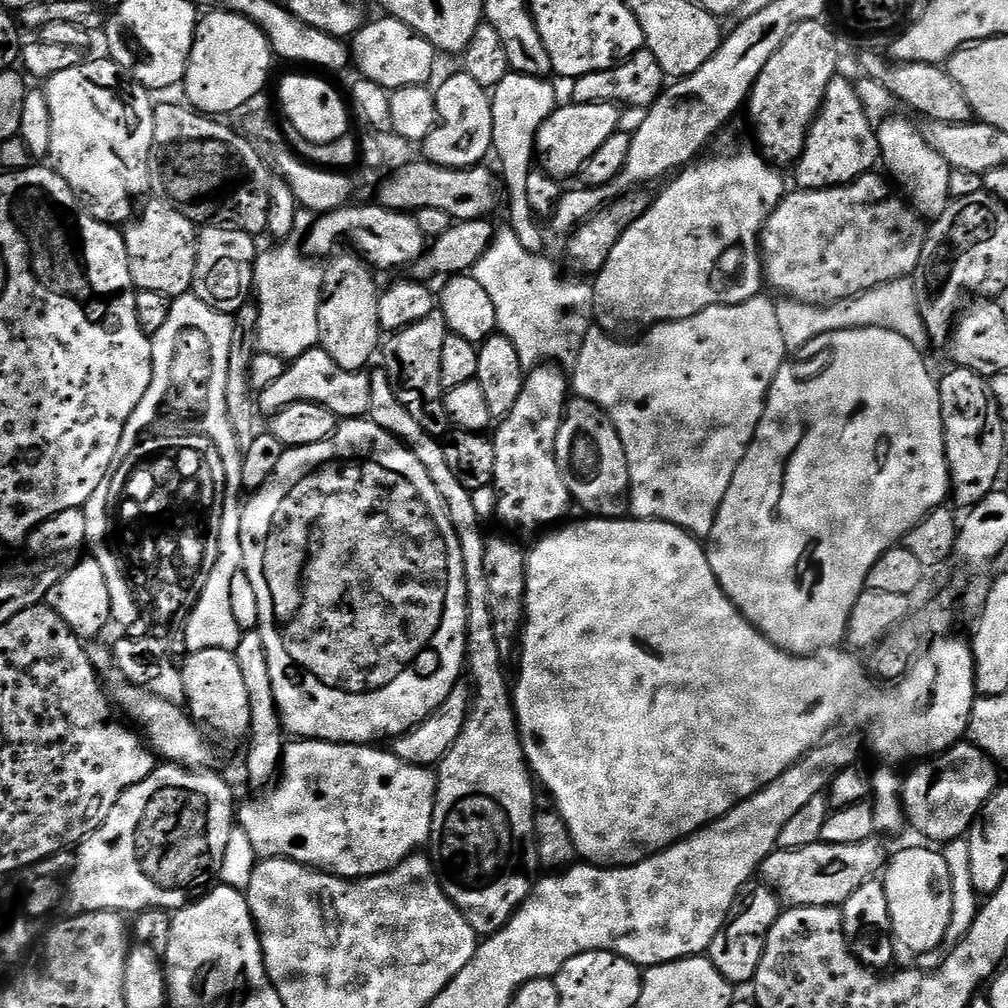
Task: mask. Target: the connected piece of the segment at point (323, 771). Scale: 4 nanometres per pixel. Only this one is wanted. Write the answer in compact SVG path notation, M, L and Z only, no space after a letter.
M296 738L296 739L293 739L293 740L292 740L292 741L291 741L291 742L288 742L288 743L285 743L285 745L284 745L284 755L283 755L283 757L282 757L282 771L281 771L281 772L280 772L280 773L279 773L279 776L278 776L278 779L277 779L277 780L276 780L276 781L275 781L275 783L273 783L273 784L272 784L272 785L271 785L271 787L269 787L269 788L268 788L268 789L267 789L267 791L265 791L265 792L264 792L264 793L263 793L263 794L260 794L260 795L264 795L264 794L265 794L265 796L260 796L260 797L258 797L258 798L257 798L257 800L252 800L252 801L250 801L250 802L249 802L249 804L244 804L244 805L243 805L243 804L242 804L242 803L241 803L241 804L240 804L240 805L239 805L239 808L238 808L238 824L239 824L239 827L241 827L241 828L244 828L244 829L245 829L245 830L246 830L246 835L247 835L247 836L249 836L249 837L250 837L250 843L251 843L251 844L253 844L253 846L254 846L254 850L255 850L255 851L256 851L256 855L257 855L257 857L260 857L260 858L263 858L263 859L265 859L265 860L278 860L278 859L281 859L281 858L283 858L283 859L286 859L286 860L296 860L296 861L297 861L297 862L298 862L298 863L300 863L300 864L307 864L307 865L309 865L309 866L311 866L311 867L313 867L313 868L315 868L315 869L317 869L317 870L323 870L323 871L326 871L326 872L331 872L331 873L332 873L332 875L334 875L334 876L342 876L342 877L345 877L345 878L359 878L359 877L361 877L361 876L377 876L377 875L378 875L378 874L382 874L382 873L383 873L383 872L388 872L388 871L389 871L389 870L391 870L391 868L396 868L396 867L398 867L398 865L399 865L399 864L401 864L401 863L402 863L402 861L403 861L403 860L404 860L404 859L406 859L406 857L407 857L407 856L411 856L411 855L413 855L413 854L416 854L416 853L419 853L419 852L420 852L420 851L421 851L421 849L423 849L423 848L420 848L420 847L422 847L422 846L423 846L423 844L425 844L425 845L427 845L427 844L428 844L428 843L429 843L429 841L431 841L431 839L432 839L432 819L433 819L433 818L434 818L434 802L435 802L435 801L436 801L436 772L435 772L435 771L433 771L433 769L432 769L432 768L423 768L423 767L422 767L422 766L418 766L418 765L417 765L417 764L411 764L411 763L410 763L410 762L404 762L404 761L403 761L403 760L402 760L402 758L398 758L398 757L397 757L397 756L395 756L395 754L394 754L394 753L392 753L392 752L391 752L391 750L385 750L385 749L384 749L384 752L383 752L383 750L382 750L382 749L380 749L380 748L383 748L383 747L380 747L380 746L369 746L369 745L366 745L366 744L331 744L331 742L330 742L330 741L329 741L329 740L301 740L301 739L299 739L299 738Z

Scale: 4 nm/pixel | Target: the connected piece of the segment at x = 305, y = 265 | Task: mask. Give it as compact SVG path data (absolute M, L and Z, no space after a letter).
M300 208L294 218L290 235L279 241L277 248L269 252L261 251L256 257L256 283L254 285L254 305L259 311L257 342L259 349L270 354L278 354L285 361L296 360L308 349L320 343L318 334L318 310L324 299L324 268L305 248L305 240L317 213L308 208Z

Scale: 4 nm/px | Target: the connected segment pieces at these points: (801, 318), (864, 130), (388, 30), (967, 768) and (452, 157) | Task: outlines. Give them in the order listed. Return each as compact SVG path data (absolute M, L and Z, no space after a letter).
M912 278L891 280L833 304L809 304L807 300L780 298L776 300L776 309L778 323L782 329L782 339L790 350L804 348L811 340L816 340L819 336L827 337L838 330L850 328L894 330L896 334L902 334L908 342L921 350L927 349L930 344L926 322L922 320L922 310L918 306L916 282Z
M838 74L826 90L826 98L820 107L820 113L810 126L806 146L794 165L797 189L837 188L843 184L852 184L860 176L867 176L875 164L881 163L880 143L876 137L877 129L858 98L855 83L847 80L844 74Z
M381 15L381 20L369 19L364 27L356 31L356 35L350 40L350 60L361 77L370 82L378 82L378 86L395 90L406 86L418 84L427 85L430 81L430 70L434 70L434 58L438 49L422 34L418 34L406 22L396 19L395 16Z
M961 742L941 752L939 756L925 759L917 763L912 773L903 779L902 782L902 803L904 814L909 825L913 824L922 835L925 841L944 840L951 842L961 839L976 823L978 817L984 811L984 804L992 797L996 788L1001 783L1002 777L999 776L998 765L995 760L991 760L980 747L971 742Z
M459 72L435 89L436 118L434 130L422 141L423 159L447 168L475 168L492 152L494 118L489 89L478 86L474 78Z

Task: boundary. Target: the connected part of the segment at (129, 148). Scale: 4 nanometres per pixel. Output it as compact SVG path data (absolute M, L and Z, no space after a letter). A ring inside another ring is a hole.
M85 59L70 70L47 77L43 85L46 98L50 102L50 157L51 167L77 194L87 200L88 212L95 220L104 224L124 226L133 219L132 199L150 188L148 164L152 160L154 142L153 93L132 79L115 60Z

